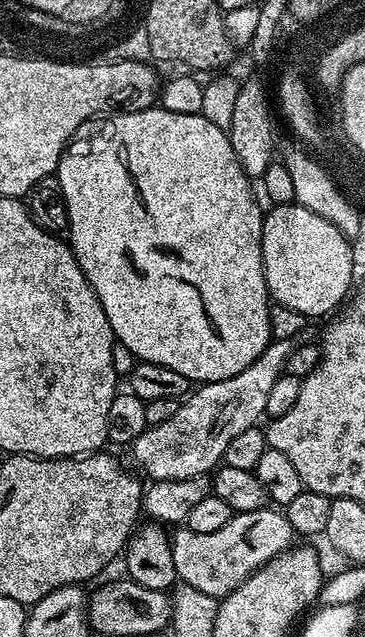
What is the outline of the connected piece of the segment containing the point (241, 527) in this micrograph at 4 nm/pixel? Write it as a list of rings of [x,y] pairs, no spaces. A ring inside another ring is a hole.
[[[270,506],[232,514],[231,520],[214,533],[193,533],[186,529],[176,531],[179,532],[171,535],[171,552],[178,582],[212,595],[218,601],[238,589],[270,559],[276,559],[283,551],[291,550],[297,539],[286,514]]]

